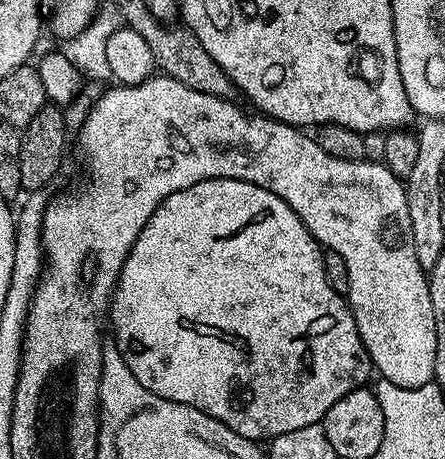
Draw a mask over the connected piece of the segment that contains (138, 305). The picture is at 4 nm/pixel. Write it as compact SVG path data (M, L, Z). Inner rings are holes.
M231 177L204 179L168 195L168 199L156 207L148 223L144 223L144 231L140 231L136 243L132 243L128 259L118 272L118 282L114 284L114 295L110 298L108 321L114 324L112 341L118 346L124 363L128 363L128 371L132 371L132 375L136 375L136 379L152 391L152 395L196 407L196 411L212 415L212 419L224 423L224 427L236 431L236 435L244 435L244 439L249 441L269 443L280 435L288 435L288 431L300 431L300 427L319 424L332 403L344 399L344 395L353 389L363 388L369 382L366 380L370 373L372 377L370 356L360 339L347 298L337 293L332 283L328 283L323 246L318 244L284 199L272 195L272 191L264 191L264 187L256 187L250 181Z

